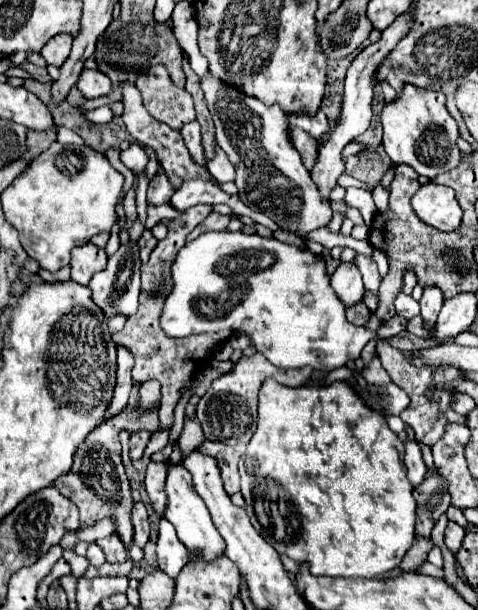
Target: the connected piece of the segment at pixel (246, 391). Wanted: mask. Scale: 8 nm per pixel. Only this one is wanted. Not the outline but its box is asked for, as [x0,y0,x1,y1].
[197,353,313,445]

